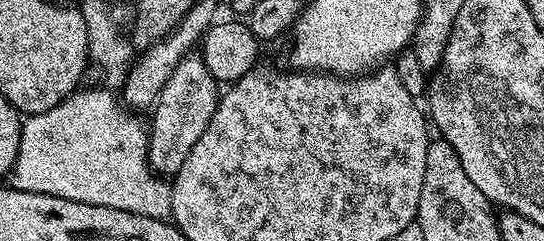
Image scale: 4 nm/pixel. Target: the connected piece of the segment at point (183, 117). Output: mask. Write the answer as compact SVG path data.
M196 53L188 54L174 69L170 81L166 81L150 111L148 165L157 176L174 177L178 169L182 169L186 157L190 157L190 149L194 149L194 145L198 145L198 137L206 133L206 125L210 125L210 117L214 117L220 97L216 78L210 69L206 69L203 58Z

